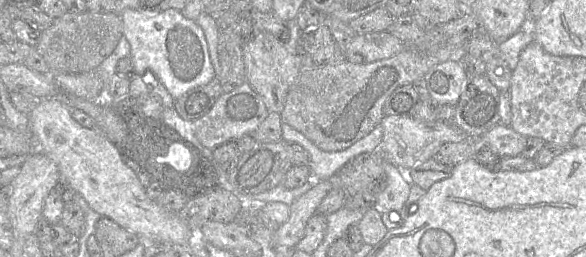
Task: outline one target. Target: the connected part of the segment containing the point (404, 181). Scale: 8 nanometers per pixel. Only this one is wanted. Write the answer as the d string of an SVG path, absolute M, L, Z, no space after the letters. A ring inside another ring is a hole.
M390 161L384 162L386 173L385 187L379 195L375 207L386 211L400 211L409 196L412 183L406 176L406 172L392 164Z

